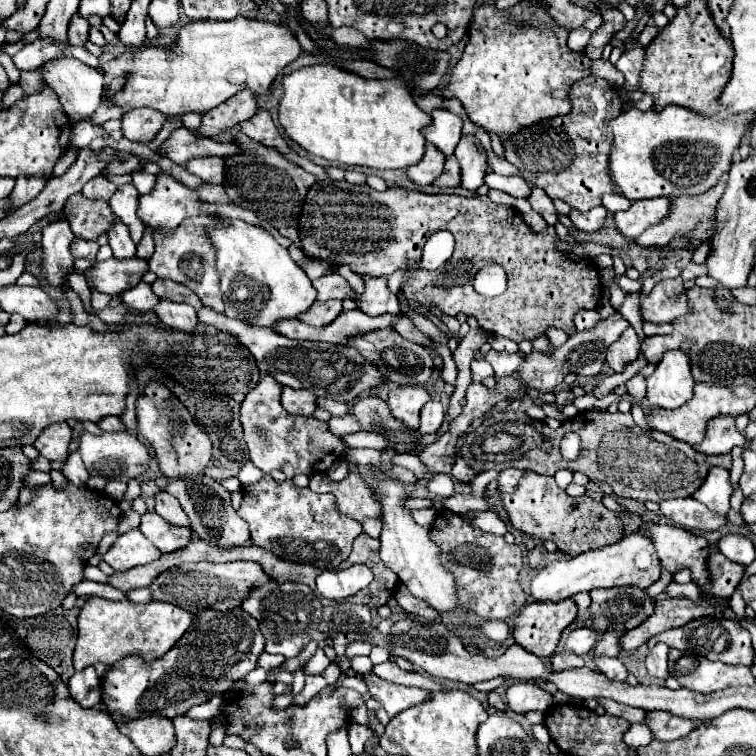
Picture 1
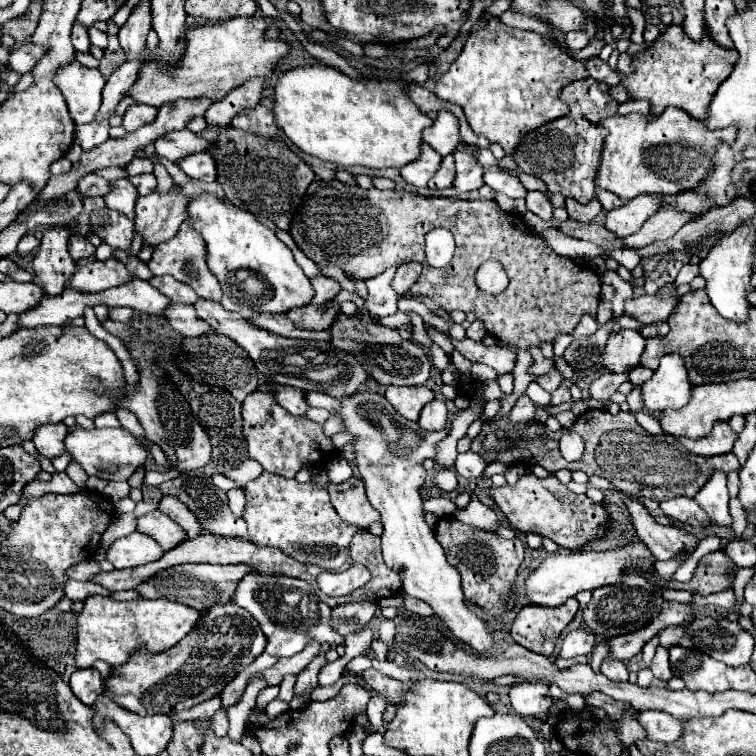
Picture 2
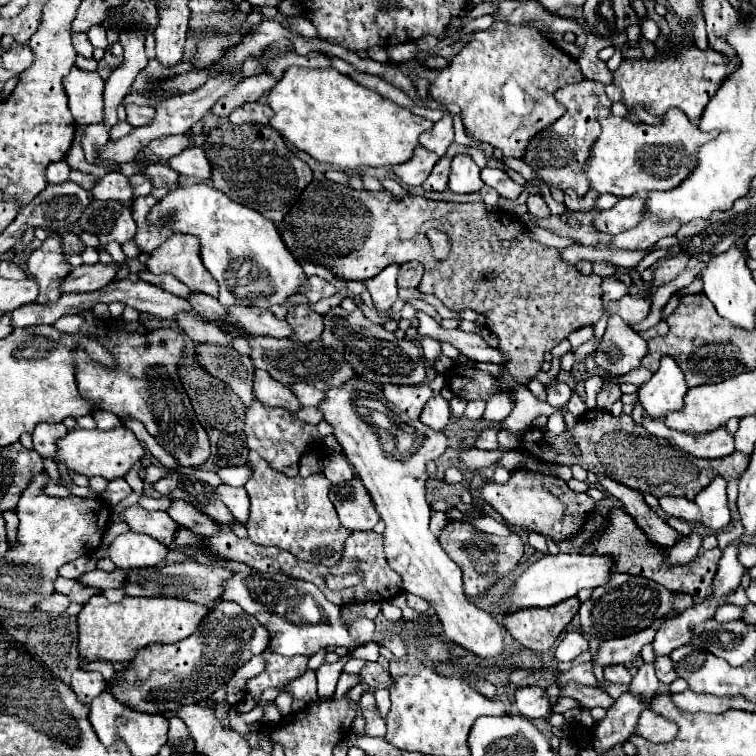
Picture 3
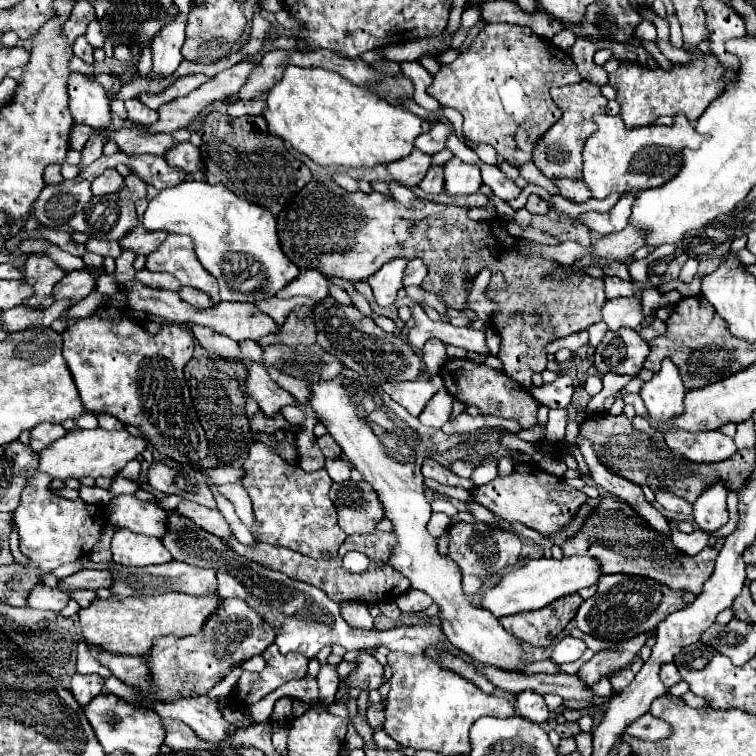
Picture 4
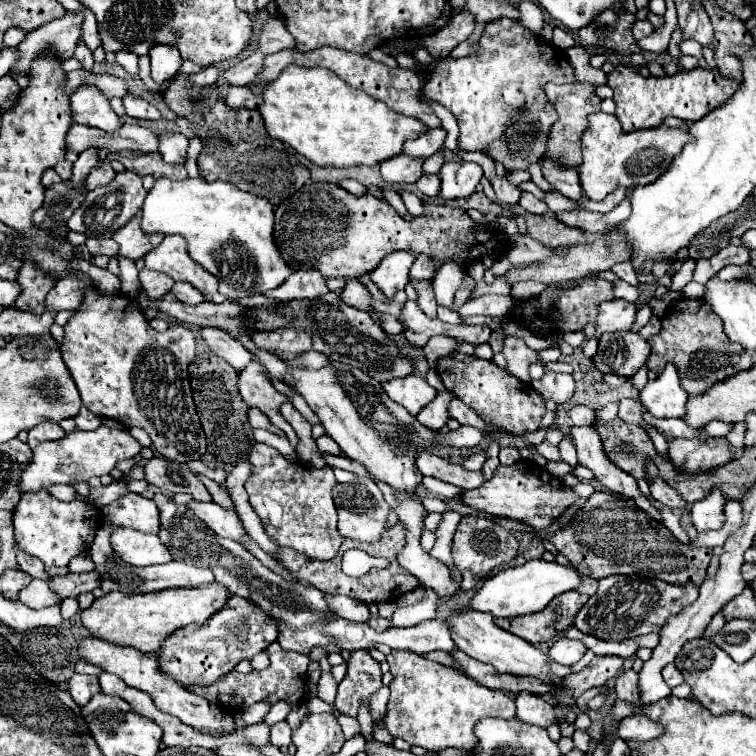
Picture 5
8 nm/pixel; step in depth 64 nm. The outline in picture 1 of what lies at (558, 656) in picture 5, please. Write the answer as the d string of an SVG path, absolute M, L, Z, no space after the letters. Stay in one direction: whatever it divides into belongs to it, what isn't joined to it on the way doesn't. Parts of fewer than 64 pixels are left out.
M578 628L578 630L570 632L566 648L582 656L582 654L588 654L596 646L596 640L598 640L598 632L596 630L592 630L592 628Z

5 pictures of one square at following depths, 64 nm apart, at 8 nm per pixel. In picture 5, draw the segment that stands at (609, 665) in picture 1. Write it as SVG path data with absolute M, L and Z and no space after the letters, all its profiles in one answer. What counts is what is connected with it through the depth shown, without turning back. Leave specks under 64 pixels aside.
M626 670L622 672L618 678L616 678L616 684L614 684L614 690L616 690L616 696L622 698L622 700L630 700L630 702L636 702L636 680L638 680L638 674L634 670Z

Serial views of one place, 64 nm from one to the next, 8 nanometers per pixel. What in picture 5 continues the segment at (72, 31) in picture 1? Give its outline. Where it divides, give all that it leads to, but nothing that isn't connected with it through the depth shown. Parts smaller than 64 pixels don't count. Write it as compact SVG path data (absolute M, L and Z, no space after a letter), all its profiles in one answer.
M80 40L78 42L78 46L76 46L76 52L74 52L74 56L84 64L84 70L86 72L90 72L92 70L92 64L94 64L94 58L92 58L92 52L86 48L86 44L84 44L84 40Z

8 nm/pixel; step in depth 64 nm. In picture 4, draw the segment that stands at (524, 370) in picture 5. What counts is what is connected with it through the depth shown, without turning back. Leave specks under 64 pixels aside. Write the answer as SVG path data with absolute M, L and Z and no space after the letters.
M312 180L306 184L306 188L296 196L296 200L284 208L284 212L276 218L278 222L278 238L282 244L284 254L298 264L302 270L306 268L316 268L324 276L340 276L350 282L366 280L374 272L382 268L382 264L394 260L394 258L420 258L430 270L430 292L432 294L442 294L448 308L454 310L464 310L466 308L466 296L470 288L466 288L466 282L474 280L482 268L488 268L490 274L500 272L506 280L506 288L502 290L492 290L486 288L486 296L498 304L492 316L492 326L500 334L500 352L498 358L504 364L504 372L516 380L520 386L530 388L532 386L532 374L546 370L546 346L558 338L564 338L572 332L586 330L588 326L596 324L602 320L602 304L606 302L604 294L604 282L602 278L592 278L582 272L572 272L572 276L564 276L564 280L550 278L552 268L560 266L554 260L548 260L540 254L522 254L524 240L514 238L508 234L506 222L502 218L492 218L492 220L472 220L468 216L468 208L462 206L444 206L444 204L434 204L426 202L420 198L414 198L412 208L406 208L396 200L378 194L378 192L346 192L334 182L320 184Z

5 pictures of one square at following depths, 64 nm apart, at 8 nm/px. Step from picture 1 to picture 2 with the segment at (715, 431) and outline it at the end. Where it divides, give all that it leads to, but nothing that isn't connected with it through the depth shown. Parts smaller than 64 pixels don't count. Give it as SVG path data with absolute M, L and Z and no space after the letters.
M718 422L718 424L714 424L712 432L704 440L688 440L688 438L678 438L678 440L690 452L694 452L698 456L718 456L718 454L732 452L736 438L738 438L738 434L728 426L728 422Z

